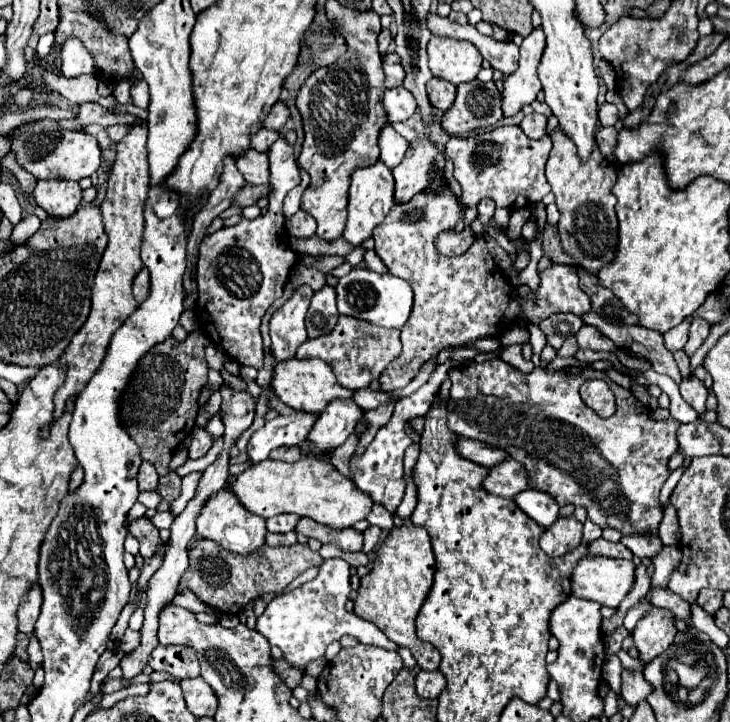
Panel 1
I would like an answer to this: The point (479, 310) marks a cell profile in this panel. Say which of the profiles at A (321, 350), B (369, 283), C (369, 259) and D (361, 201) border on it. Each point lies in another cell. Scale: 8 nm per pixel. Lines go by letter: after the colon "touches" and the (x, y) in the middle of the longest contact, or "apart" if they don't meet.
A: touches (395, 357)
B: touches (411, 290)
C: touches (381, 259)
D: touches (382, 220)

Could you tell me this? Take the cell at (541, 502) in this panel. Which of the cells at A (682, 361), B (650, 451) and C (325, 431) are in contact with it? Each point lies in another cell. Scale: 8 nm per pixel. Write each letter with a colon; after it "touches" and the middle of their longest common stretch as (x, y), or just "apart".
A: apart
B: touches (547, 494)
C: apart

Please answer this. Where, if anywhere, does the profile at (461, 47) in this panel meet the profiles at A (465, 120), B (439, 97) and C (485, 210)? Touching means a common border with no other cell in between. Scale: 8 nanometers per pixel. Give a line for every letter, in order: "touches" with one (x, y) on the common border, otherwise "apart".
A: touches (466, 81)
B: touches (445, 80)
C: apart

